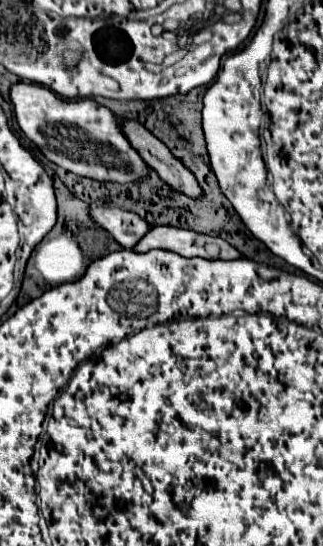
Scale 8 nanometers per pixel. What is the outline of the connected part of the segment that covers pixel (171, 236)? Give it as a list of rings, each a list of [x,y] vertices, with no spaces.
[[[151,227],[147,235],[133,247],[133,251],[147,253],[151,249],[173,251],[181,257],[203,257],[203,259],[239,259],[239,251],[219,237],[179,229],[179,227]]]

